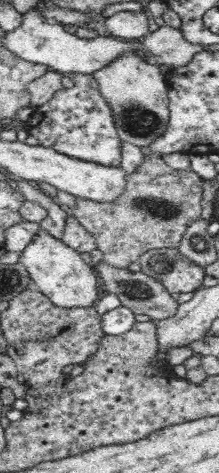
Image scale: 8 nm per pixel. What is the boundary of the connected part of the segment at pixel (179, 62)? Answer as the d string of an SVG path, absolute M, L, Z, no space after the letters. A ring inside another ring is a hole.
M168 24L158 27L140 41L142 49L153 55L153 62L166 70L188 66L200 50L198 44L186 40L180 29Z

